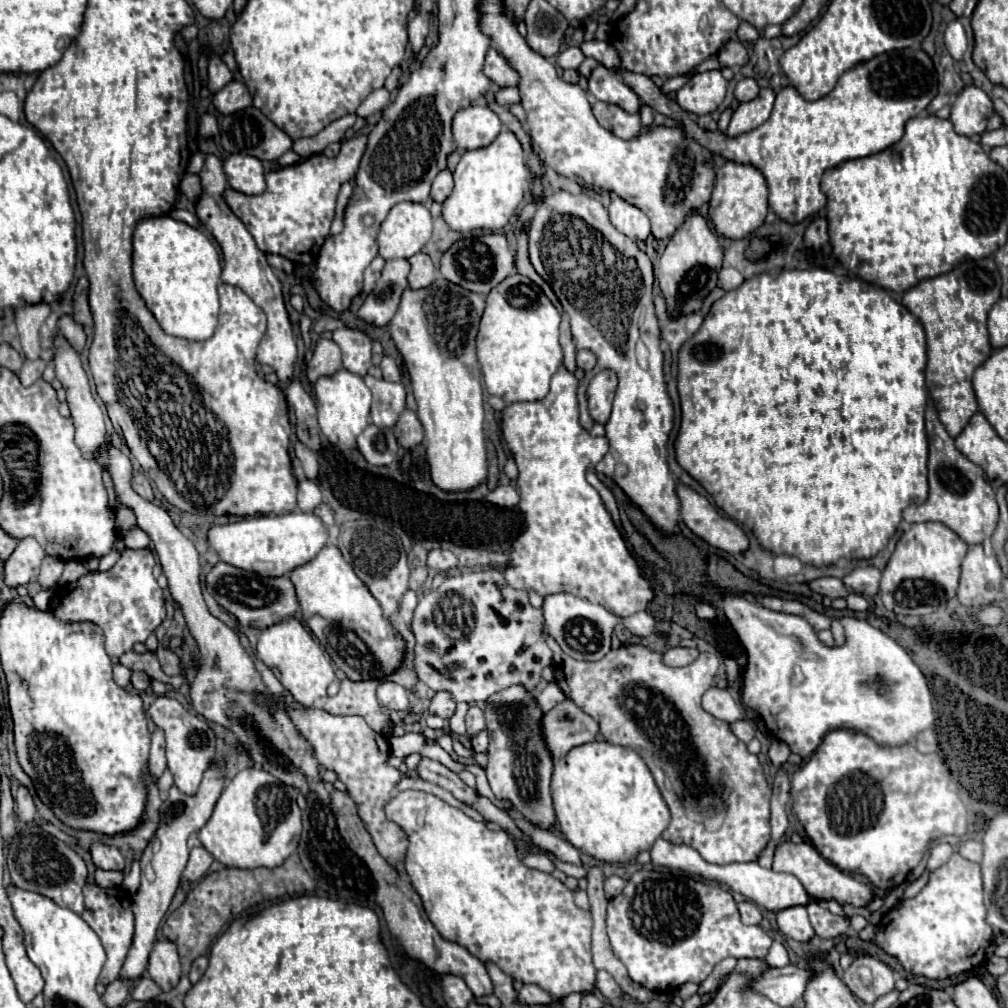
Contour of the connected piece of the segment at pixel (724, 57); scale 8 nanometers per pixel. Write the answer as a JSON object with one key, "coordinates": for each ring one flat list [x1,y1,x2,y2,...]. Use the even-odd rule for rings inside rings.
{"coordinates":[[732,38,732,40,728,40,726,46,718,52,718,60,720,60,720,66,722,66,722,68,726,68,726,66,730,66,730,68,734,68,734,66,744,66,744,64,748,62,748,52,746,52,746,48,744,48,736,38]]}

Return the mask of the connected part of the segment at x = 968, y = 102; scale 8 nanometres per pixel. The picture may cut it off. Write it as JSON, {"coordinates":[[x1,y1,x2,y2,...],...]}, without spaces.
{"coordinates":[[966,86,954,100,950,122,962,136,980,136,986,132,986,122,994,114,992,100,978,86]]}

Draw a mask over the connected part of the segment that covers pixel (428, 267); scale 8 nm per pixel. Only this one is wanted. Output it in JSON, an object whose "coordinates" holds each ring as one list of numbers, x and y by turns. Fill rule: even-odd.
{"coordinates":[[418,252,416,256,410,258,410,264,412,264,412,270,410,270,408,282,410,282,412,290,426,288,426,286,430,286,436,280,436,270,434,270,432,260,430,260,428,254]]}

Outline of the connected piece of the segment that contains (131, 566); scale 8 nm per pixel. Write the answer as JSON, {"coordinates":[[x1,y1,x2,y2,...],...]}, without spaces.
{"coordinates":[[124,550,110,570,88,572,76,582,58,586,50,600,50,612,62,622,94,622,104,632,106,652,122,656,136,642,146,642,166,618,164,592,152,574,154,564,156,560,150,550]]}

